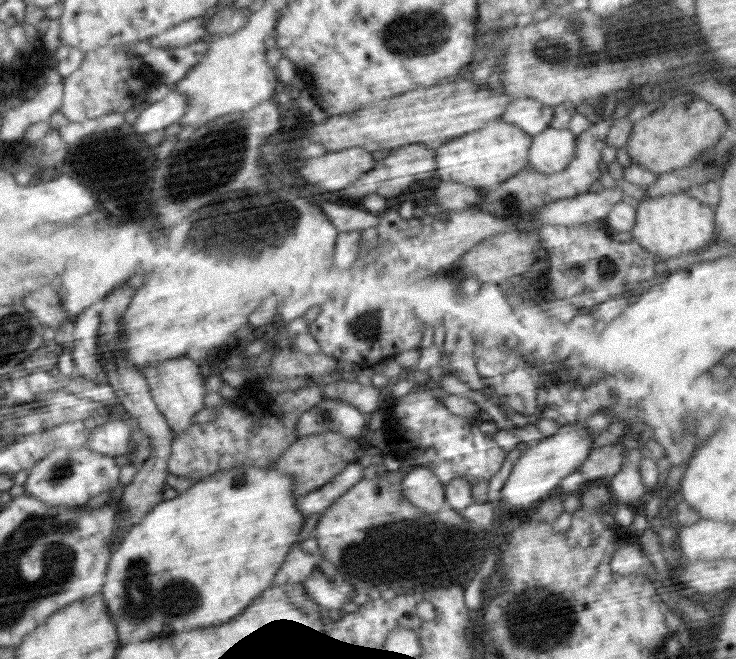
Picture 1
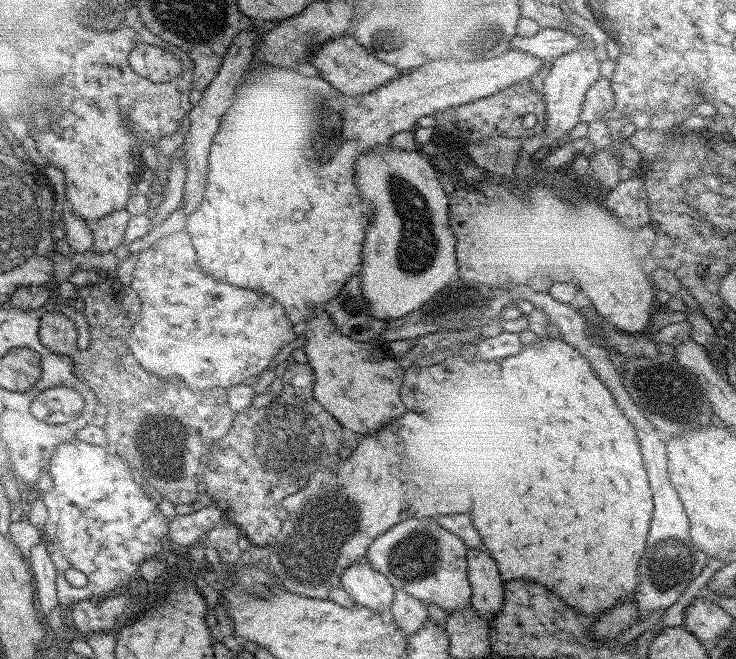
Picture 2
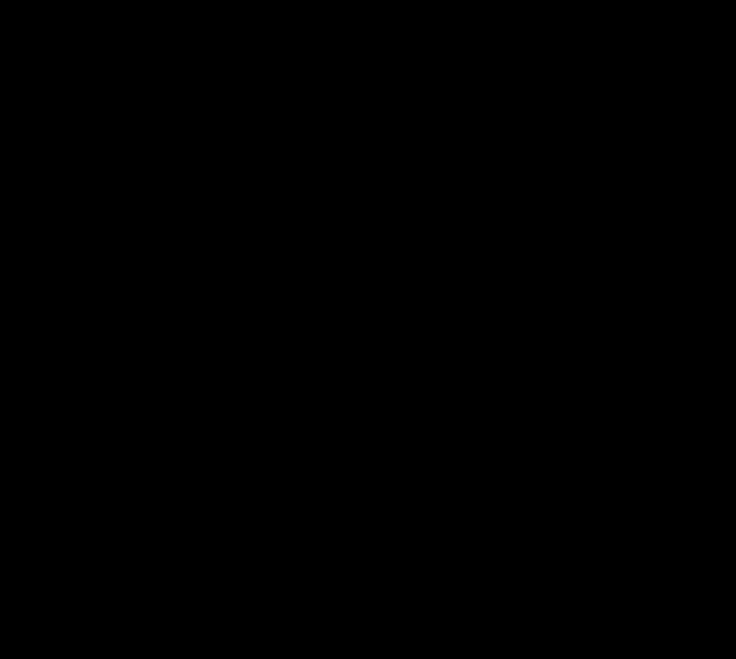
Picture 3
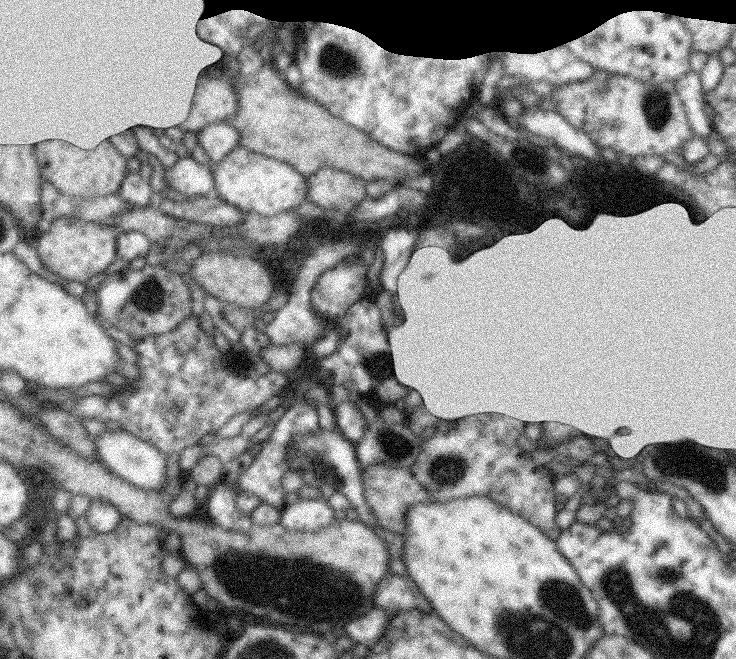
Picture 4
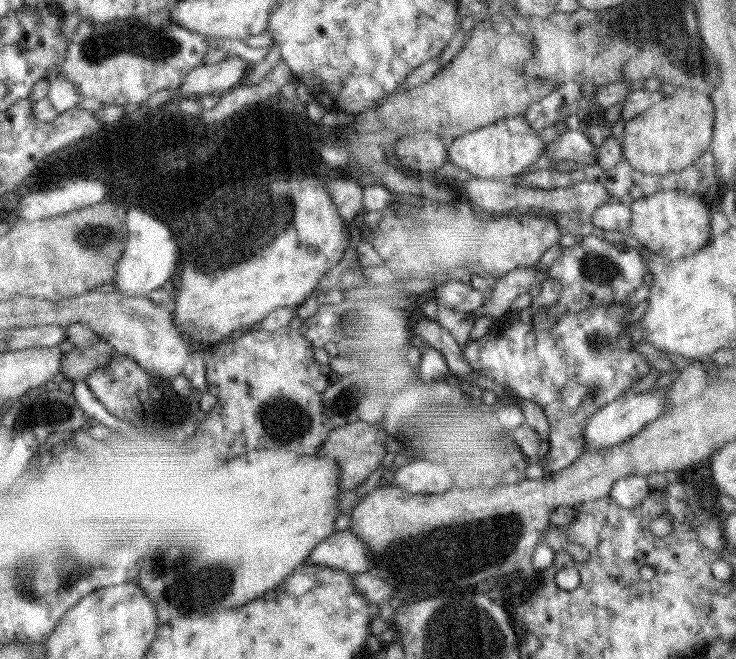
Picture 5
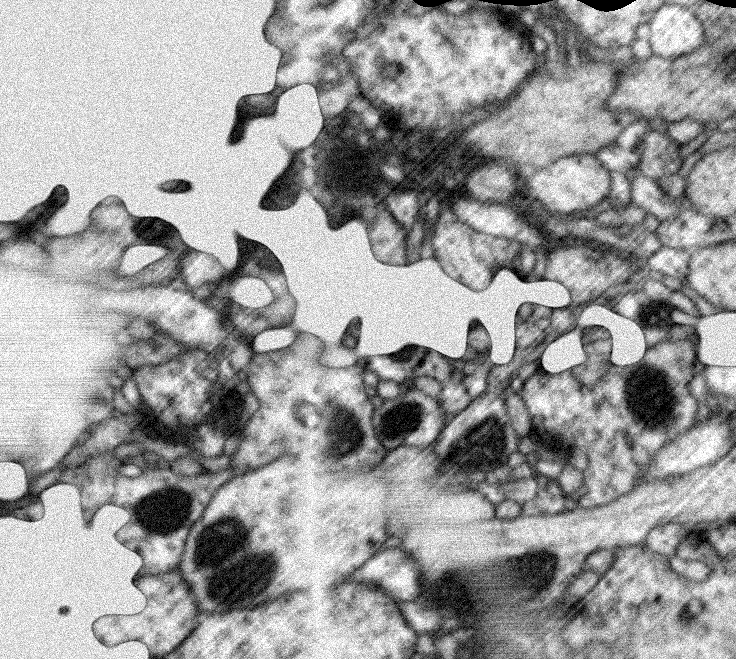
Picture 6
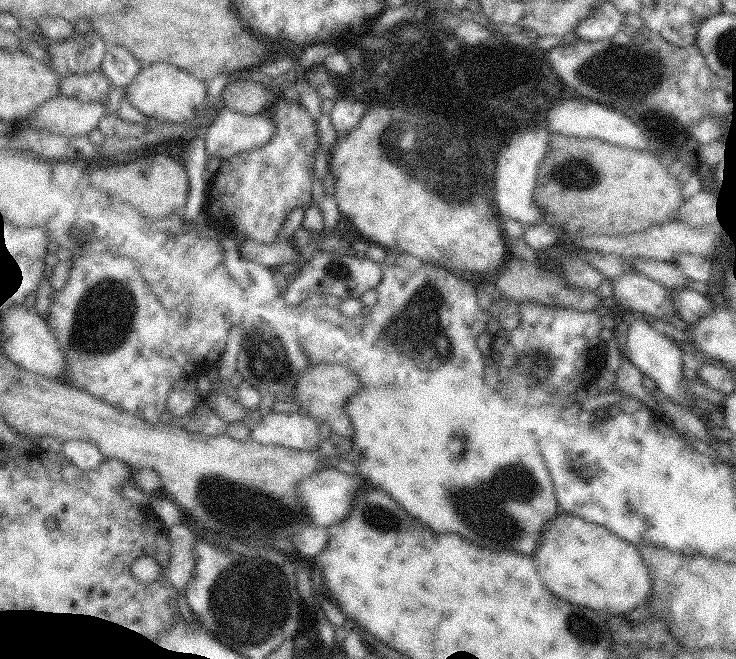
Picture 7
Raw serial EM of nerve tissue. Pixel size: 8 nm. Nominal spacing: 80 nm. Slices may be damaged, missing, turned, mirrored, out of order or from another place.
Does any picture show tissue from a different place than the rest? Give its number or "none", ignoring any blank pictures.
2

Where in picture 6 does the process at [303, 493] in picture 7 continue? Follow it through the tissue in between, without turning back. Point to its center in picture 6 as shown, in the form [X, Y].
[392, 569]

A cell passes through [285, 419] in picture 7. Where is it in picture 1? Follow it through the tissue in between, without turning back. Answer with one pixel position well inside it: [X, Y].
[421, 491]

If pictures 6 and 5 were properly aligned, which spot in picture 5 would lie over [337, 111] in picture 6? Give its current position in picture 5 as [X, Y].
[273, 89]

